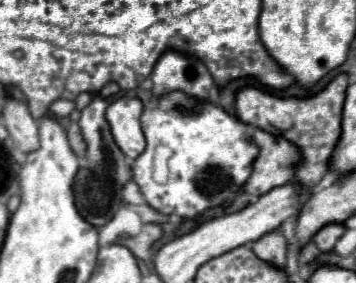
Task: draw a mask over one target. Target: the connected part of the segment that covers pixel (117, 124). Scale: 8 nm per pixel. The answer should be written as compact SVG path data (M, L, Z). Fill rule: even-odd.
M122 97L110 103L106 111L106 121L110 125L112 139L120 147L120 151L130 159L136 159L146 147L140 129L140 115L142 115L142 101L130 97Z

